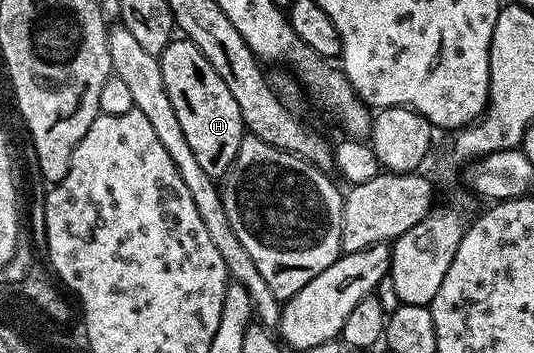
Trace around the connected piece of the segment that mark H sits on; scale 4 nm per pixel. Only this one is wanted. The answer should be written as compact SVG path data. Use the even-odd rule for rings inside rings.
M186 37L172 38L171 44L158 56L158 61L161 77L165 77L165 93L169 93L173 113L177 113L177 122L185 132L185 141L189 141L193 148L201 169L205 169L211 179L222 180L233 165L237 149L241 149L245 137L241 109L237 109L233 93L229 93L217 69L205 61L205 53L201 53L201 49Z

